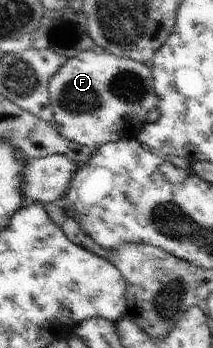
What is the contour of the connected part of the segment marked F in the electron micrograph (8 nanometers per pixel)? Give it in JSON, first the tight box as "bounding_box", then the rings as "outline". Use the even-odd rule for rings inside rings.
{"bounding_box":[48,49,158,150],"outline":[[[89,49],[68,58],[51,77],[48,92],[49,103],[53,108],[52,120],[57,131],[65,139],[96,150],[106,143],[117,143],[124,139],[137,140],[137,135],[147,124],[147,115],[151,113],[151,109],[158,107],[158,95],[155,93],[149,64],[105,50],[96,52]]]}

